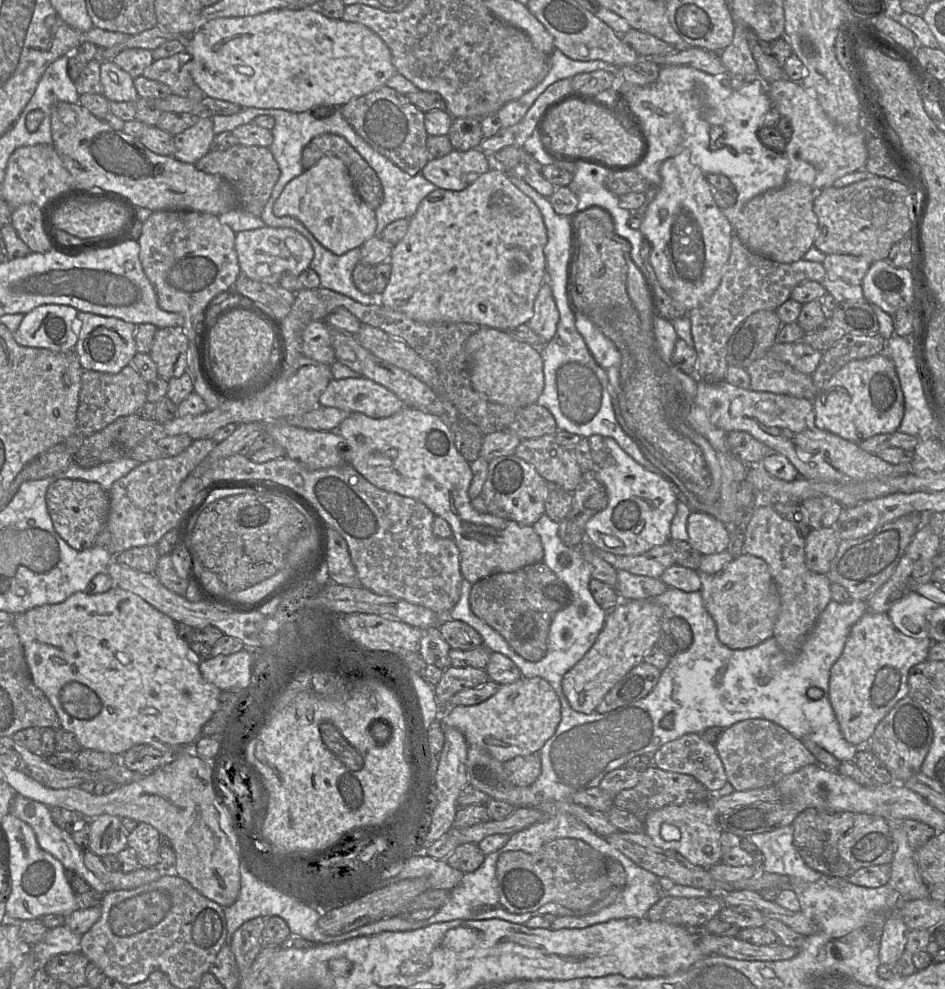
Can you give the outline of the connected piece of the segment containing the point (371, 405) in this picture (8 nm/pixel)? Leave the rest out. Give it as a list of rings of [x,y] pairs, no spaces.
[[[363,376],[356,378],[333,379],[319,398],[324,407],[334,407],[350,413],[362,413],[374,419],[388,418],[406,406],[392,391]]]

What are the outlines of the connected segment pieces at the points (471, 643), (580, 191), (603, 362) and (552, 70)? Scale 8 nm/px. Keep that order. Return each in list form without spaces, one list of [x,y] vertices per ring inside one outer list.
[[[442,617],[438,628],[451,649],[471,650],[483,645],[482,636],[463,621]]]
[[[577,160],[574,161],[574,164],[576,164],[575,172],[573,173],[573,180],[569,184],[569,187],[578,197],[578,205],[577,209],[579,210],[587,210],[589,207],[594,205],[599,205],[603,209],[607,209],[607,211],[612,216],[612,221],[614,224],[615,232],[619,236],[626,238],[631,243],[631,257],[634,261],[634,263],[638,266],[641,266],[644,268],[643,260],[640,256],[640,249],[642,242],[644,240],[643,234],[639,231],[639,229],[632,229],[628,225],[628,220],[630,217],[630,211],[634,211],[640,214],[645,214],[648,205],[651,203],[651,201],[654,199],[654,197],[657,194],[657,187],[650,187],[648,189],[647,194],[645,194],[645,202],[643,205],[641,205],[639,208],[634,210],[627,210],[619,206],[619,196],[611,193],[606,188],[606,178],[609,175],[611,171],[615,171],[612,168],[610,168],[607,165],[598,163],[596,161],[589,161],[589,160]]]
[[[575,310],[576,329],[600,367],[607,371],[609,394],[616,398],[619,386],[621,354],[615,344],[579,310]]]
[[[554,49],[549,55],[549,72],[545,78],[533,89],[529,90],[518,99],[519,103],[530,108],[536,99],[558,80],[572,78],[579,73],[593,72],[596,70],[605,70],[618,74],[616,67],[602,60],[577,61],[567,57],[560,50]]]

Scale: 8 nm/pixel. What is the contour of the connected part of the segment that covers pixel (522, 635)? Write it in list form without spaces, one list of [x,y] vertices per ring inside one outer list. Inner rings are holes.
[[[544,562],[483,578],[472,584],[469,596],[472,612],[530,662],[539,662],[545,657],[551,622],[555,614],[571,602],[569,587]]]

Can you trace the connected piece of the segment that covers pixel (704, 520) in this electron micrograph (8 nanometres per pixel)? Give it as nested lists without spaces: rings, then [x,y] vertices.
[[[692,511],[687,521],[689,543],[702,555],[726,551],[729,544],[729,530],[723,522],[699,511]]]

